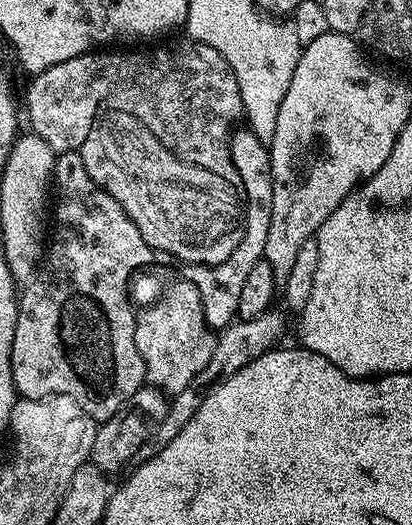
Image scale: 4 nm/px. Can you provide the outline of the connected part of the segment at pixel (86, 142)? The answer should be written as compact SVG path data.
M183 41L184 43L172 43L169 47L156 47L153 51L136 51L140 49L97 49L86 55L79 55L73 59L67 59L61 63L50 65L50 69L37 71L31 76L32 84L28 87L28 119L32 122L31 130L42 141L46 141L52 147L53 152L63 153L74 151L82 157L82 165L86 165L86 173L97 185L122 209L126 209L126 217L138 225L138 233L142 233L145 241L157 253L164 251L181 259L181 264L191 265L194 263L205 263L206 265L218 265L238 249L238 241L242 241L244 232L244 209L246 196L242 177L238 177L238 169L234 169L234 161L230 153L230 138L234 124L244 114L242 105L242 93L238 93L238 81L226 65L222 53L205 43L195 41Z

